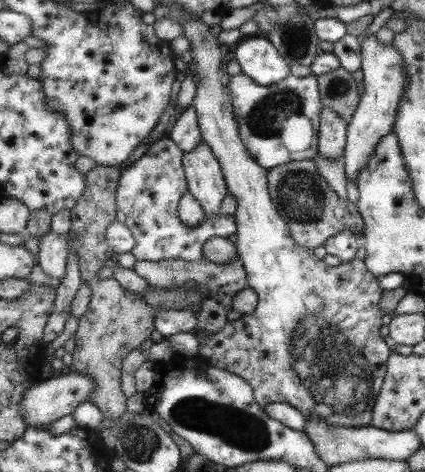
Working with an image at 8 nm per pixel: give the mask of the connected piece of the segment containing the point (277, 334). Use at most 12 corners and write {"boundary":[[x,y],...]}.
{"boundary":[[184,18],[201,141],[234,197],[251,313],[196,356],[261,406],[370,425],[382,286],[293,241],[239,137],[217,38]]}

